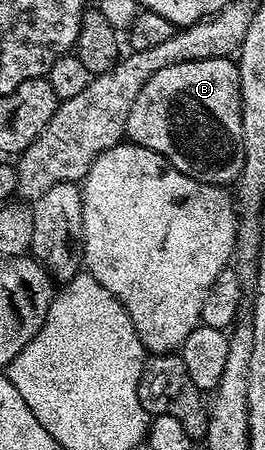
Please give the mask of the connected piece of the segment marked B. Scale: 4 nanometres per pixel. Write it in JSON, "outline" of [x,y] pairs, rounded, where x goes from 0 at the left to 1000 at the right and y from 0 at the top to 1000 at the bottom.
{"outline":[[[781,129],[770,136],[679,138],[675,144],[645,144],[626,153],[608,153],[570,171],[543,193],[577,193],[577,202],[525,202],[525,213],[509,216],[509,227],[494,238],[491,256],[577,256],[577,247],[623,247],[623,300],[638,300],[638,327],[668,336],[668,369],[683,389],[713,391],[728,400],[770,407],[789,398],[789,409],[834,413],[834,398],[849,398],[849,416],[883,409],[909,389],[917,349],[917,282],[913,282],[913,224],[909,191],[902,189],[902,162],[891,138],[875,129]]]}

